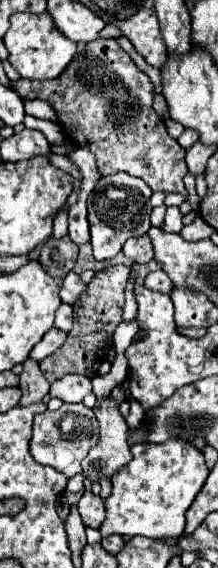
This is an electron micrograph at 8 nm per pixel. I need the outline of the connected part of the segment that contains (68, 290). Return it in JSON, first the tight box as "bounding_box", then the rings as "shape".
{"bounding_box":[60,272,86,304],"shape":[[[70,272],[70,274],[66,274],[64,280],[62,280],[60,300],[62,300],[64,304],[74,304],[76,298],[80,296],[80,292],[84,292],[84,288],[86,288],[86,284],[80,280],[80,276],[74,274],[74,272]]]}

